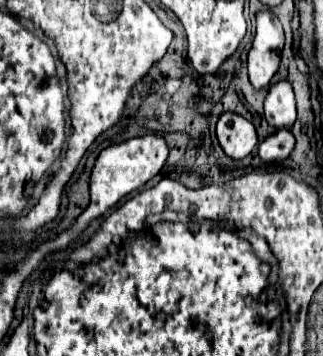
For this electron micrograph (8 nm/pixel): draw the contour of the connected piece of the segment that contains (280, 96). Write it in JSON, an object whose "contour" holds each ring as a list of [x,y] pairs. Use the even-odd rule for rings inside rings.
{"contour":[[[278,81],[270,85],[268,95],[264,99],[264,117],[266,121],[276,127],[292,127],[296,121],[296,101],[294,91],[288,81]]]}

